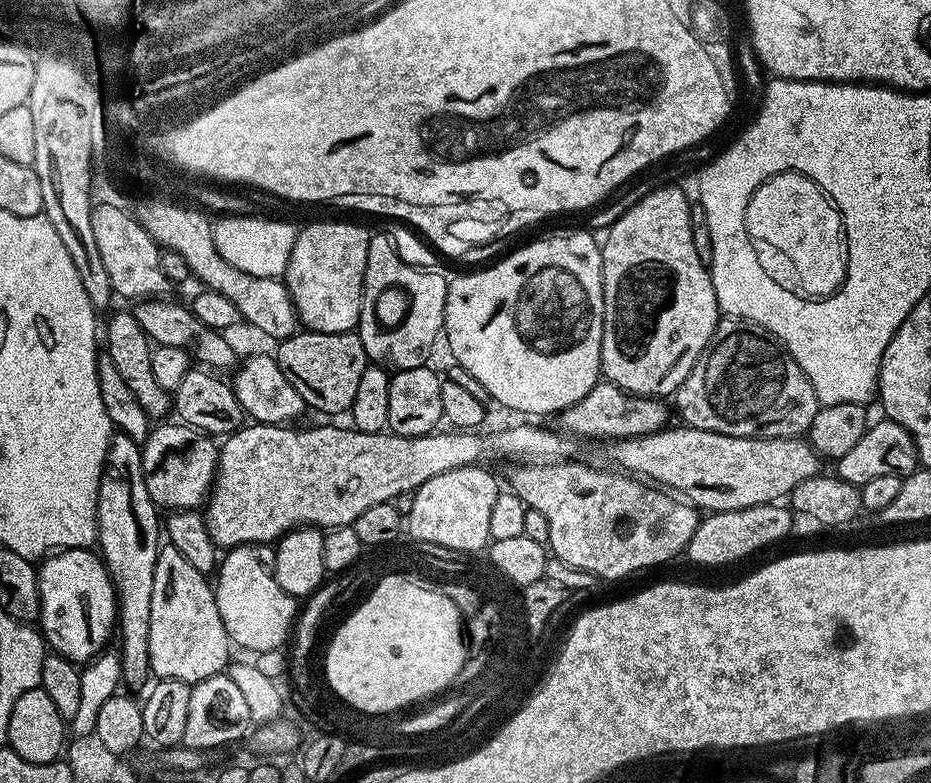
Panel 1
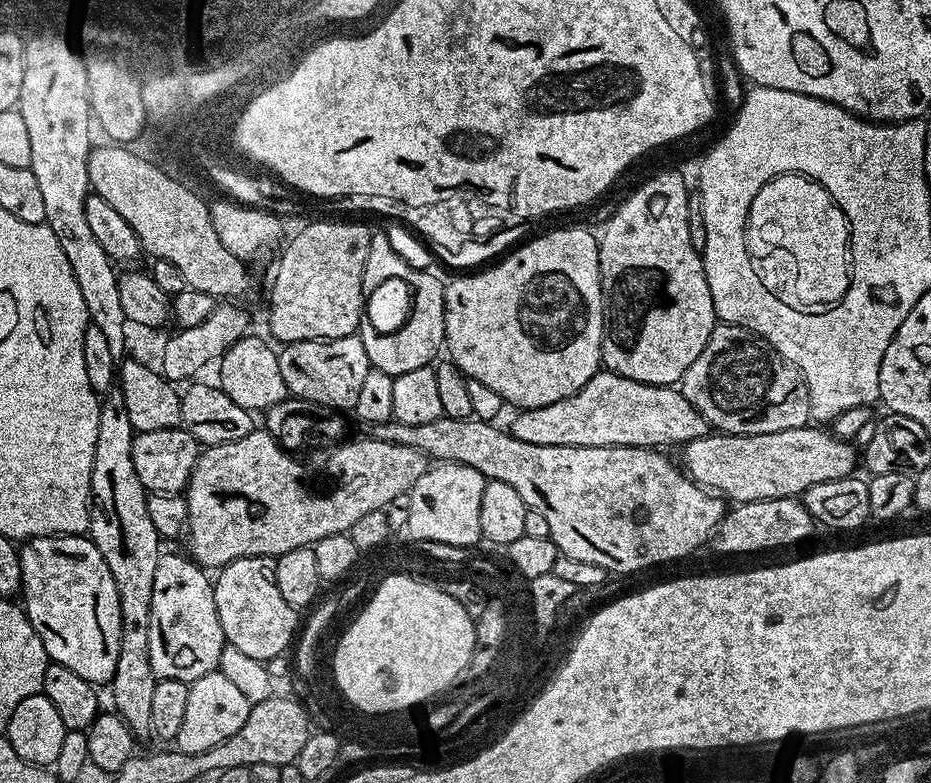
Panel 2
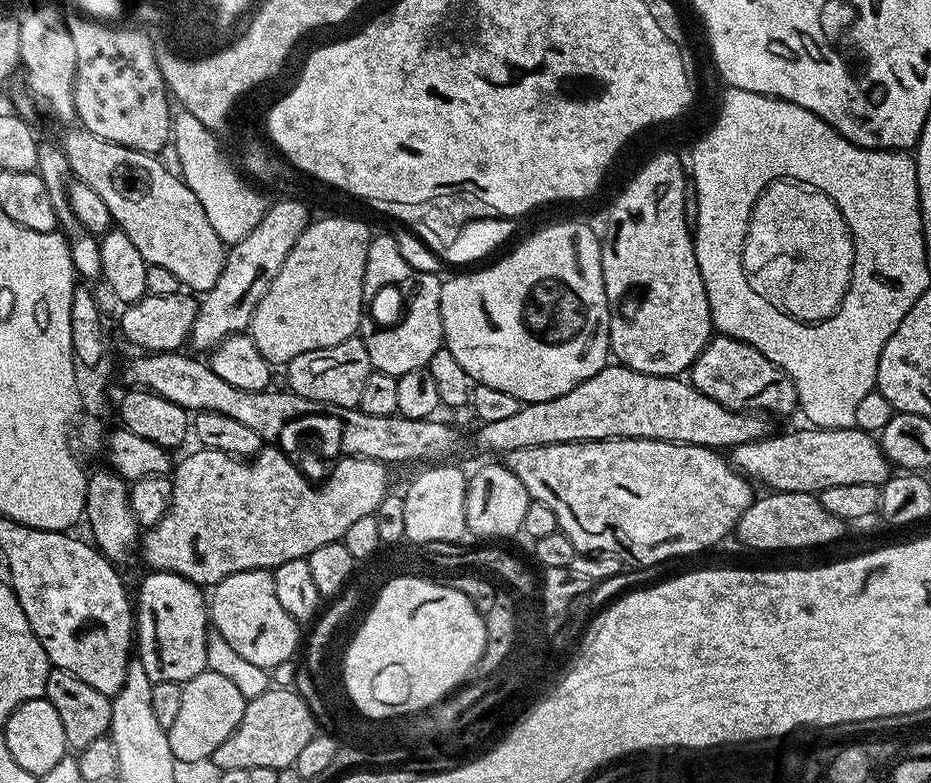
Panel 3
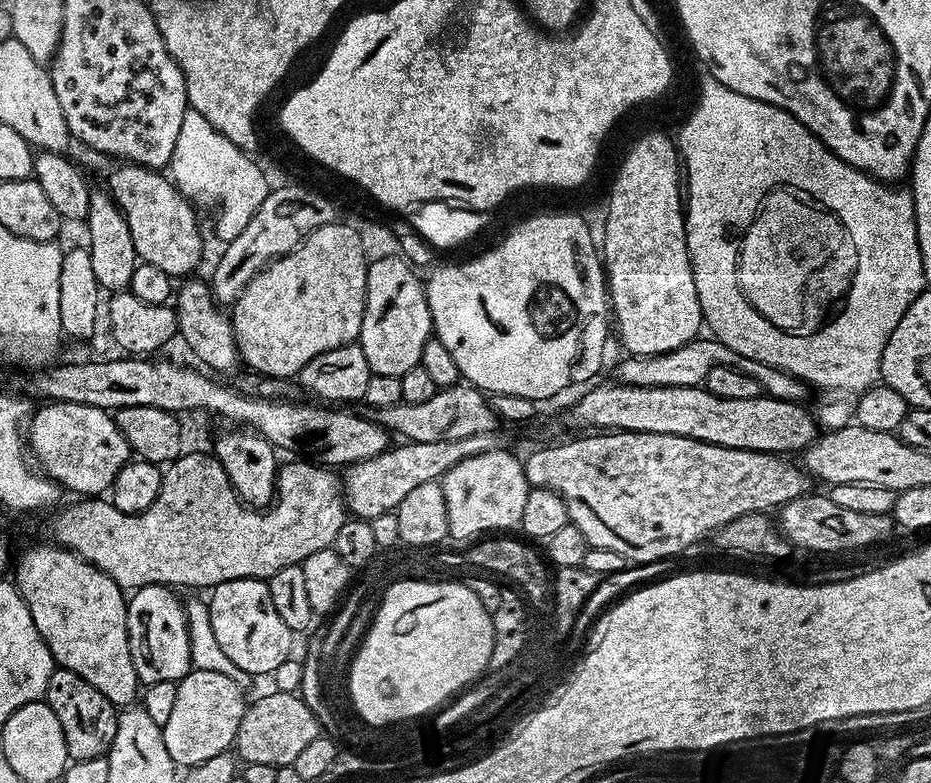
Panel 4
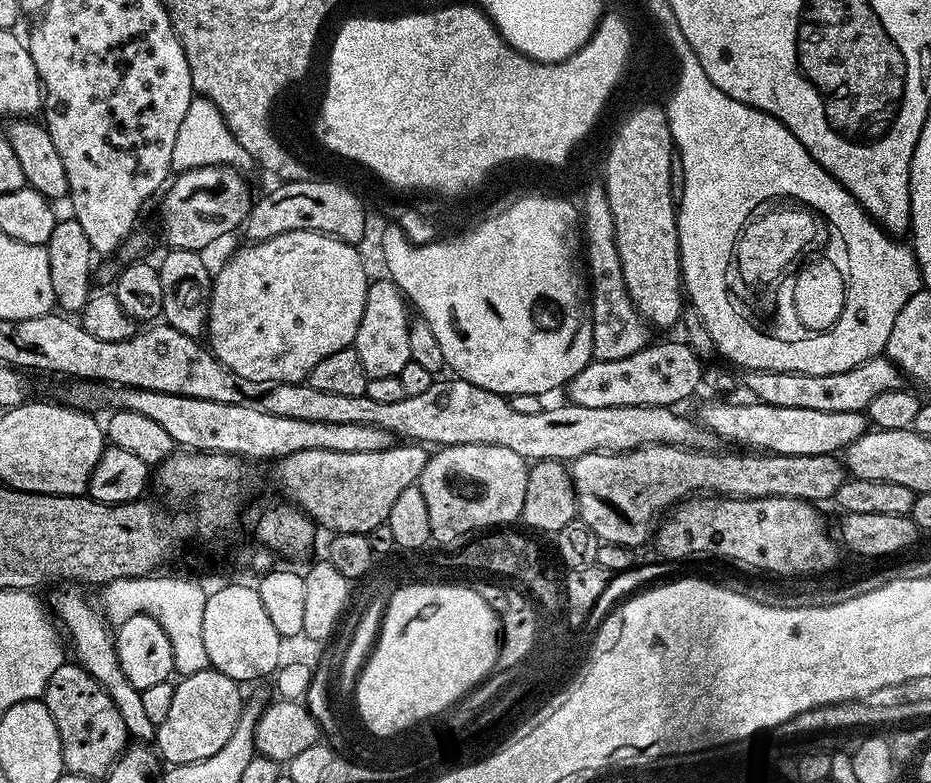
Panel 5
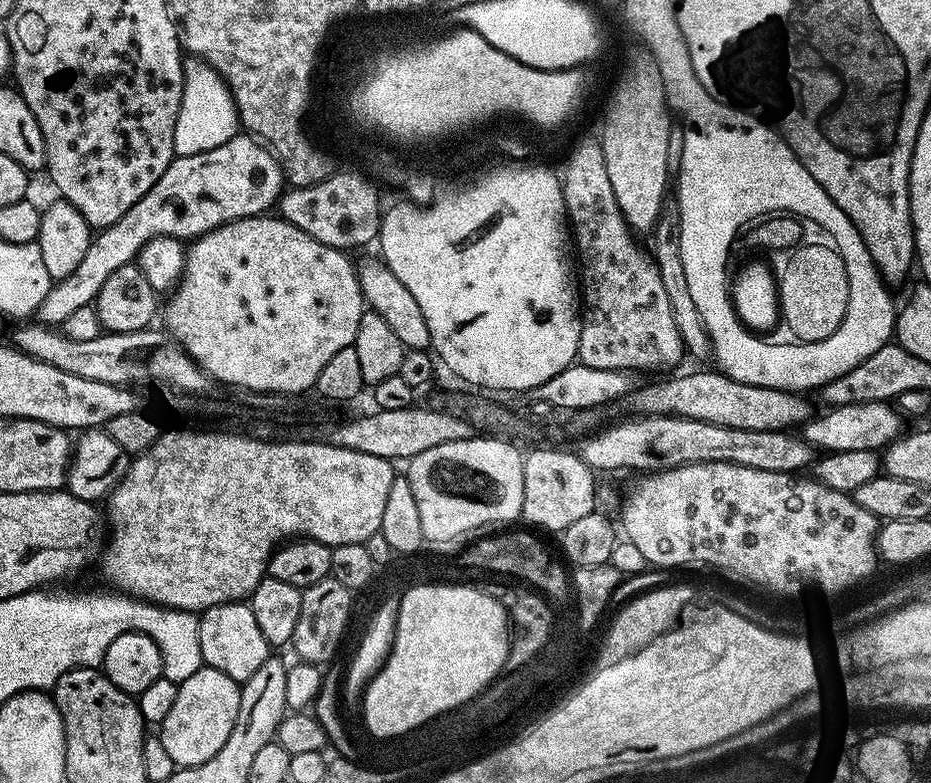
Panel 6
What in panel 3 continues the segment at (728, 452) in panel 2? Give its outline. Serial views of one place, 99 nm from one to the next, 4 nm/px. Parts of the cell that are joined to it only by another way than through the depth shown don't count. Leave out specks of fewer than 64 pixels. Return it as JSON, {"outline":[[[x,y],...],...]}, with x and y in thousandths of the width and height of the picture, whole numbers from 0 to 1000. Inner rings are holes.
{"outline":[[[863,544],[856,552],[842,552],[839,557],[826,554],[820,562],[795,567],[785,573],[784,587],[792,603],[799,604],[813,619],[822,618],[829,628],[861,627],[879,631],[892,621],[914,621],[921,616],[947,619],[956,607],[956,589],[945,573],[945,563],[936,552],[924,547],[879,547]]]}

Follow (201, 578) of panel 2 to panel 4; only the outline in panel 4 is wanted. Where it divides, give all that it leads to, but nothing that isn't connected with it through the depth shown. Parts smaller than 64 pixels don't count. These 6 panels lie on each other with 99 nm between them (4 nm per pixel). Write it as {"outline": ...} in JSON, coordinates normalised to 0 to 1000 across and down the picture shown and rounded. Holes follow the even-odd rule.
{"outline":[[[158,746],[136,762],[135,810],[140,820],[140,840],[155,876],[165,871],[191,871],[207,857],[202,784],[195,766],[193,771],[185,756],[188,755],[175,746]]]}

